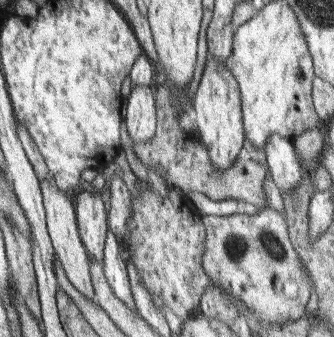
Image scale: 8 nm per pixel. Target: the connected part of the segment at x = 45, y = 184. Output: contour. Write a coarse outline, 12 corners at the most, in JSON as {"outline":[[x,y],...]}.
{"outline":[[40,178],[47,231],[76,290],[95,300],[70,196]]}

